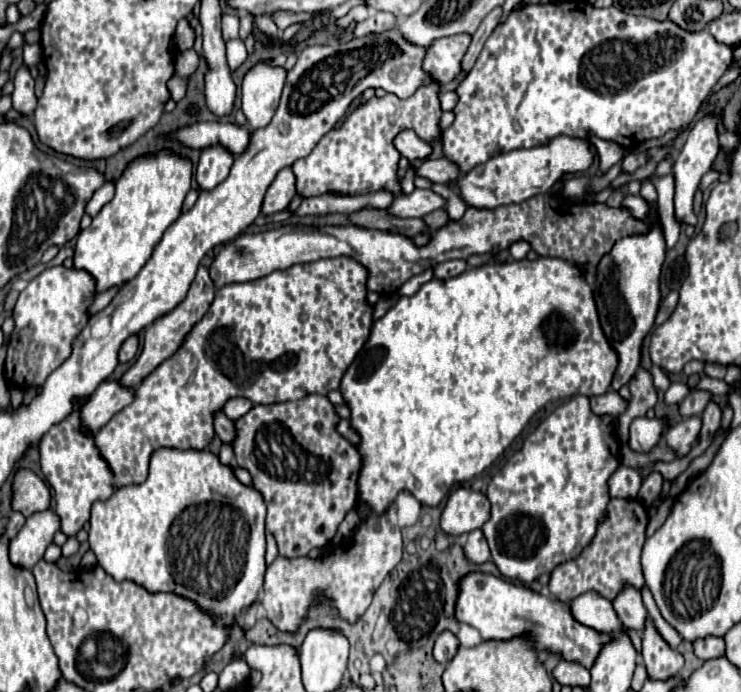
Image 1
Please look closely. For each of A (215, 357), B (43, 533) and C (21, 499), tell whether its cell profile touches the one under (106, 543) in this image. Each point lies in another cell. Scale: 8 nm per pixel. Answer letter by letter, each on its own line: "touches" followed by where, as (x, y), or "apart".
A: touches (149, 459)
B: apart
C: apart

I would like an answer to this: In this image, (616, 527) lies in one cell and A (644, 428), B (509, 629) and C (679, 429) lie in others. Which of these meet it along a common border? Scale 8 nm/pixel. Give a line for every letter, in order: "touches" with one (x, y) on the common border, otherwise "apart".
A: apart
B: touches (556, 598)
C: apart

